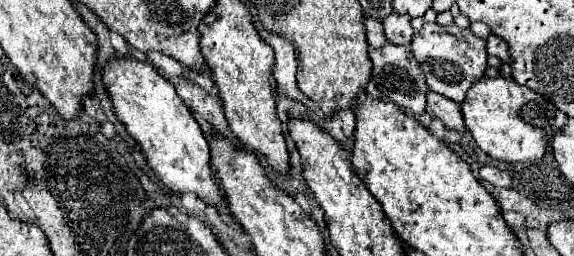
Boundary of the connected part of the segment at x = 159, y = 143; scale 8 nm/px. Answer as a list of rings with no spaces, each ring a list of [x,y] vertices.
[[[134,57],[112,59],[102,71],[102,79],[108,87],[118,119],[142,147],[156,177],[178,195],[192,191],[210,207],[220,209],[226,205],[226,197],[214,179],[214,169],[210,165],[210,145],[206,143],[198,121],[192,117],[190,107],[176,93],[176,87],[162,77],[152,63]]]

